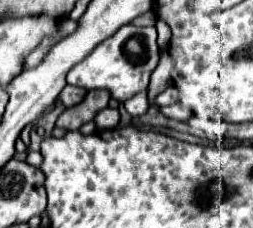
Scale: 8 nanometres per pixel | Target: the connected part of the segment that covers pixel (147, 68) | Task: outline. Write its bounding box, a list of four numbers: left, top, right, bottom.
[66,24,160,102]

